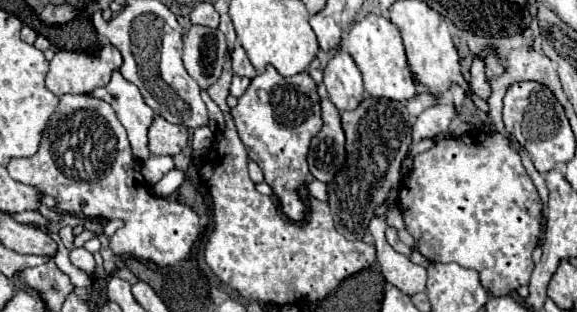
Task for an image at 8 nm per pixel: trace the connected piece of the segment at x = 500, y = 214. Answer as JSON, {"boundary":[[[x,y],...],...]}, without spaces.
{"boundary":[[[471,132],[471,134],[463,134],[459,138],[443,138],[439,140],[431,150],[421,152],[415,156],[413,162],[413,172],[409,172],[409,176],[401,182],[399,186],[399,210],[405,218],[407,230],[411,232],[411,236],[415,238],[415,246],[419,248],[419,252],[429,260],[429,262],[457,262],[463,268],[473,268],[479,272],[481,284],[483,288],[491,294],[491,296],[507,296],[511,292],[515,292],[519,286],[529,284],[529,276],[533,270],[533,260],[531,260],[531,252],[533,248],[539,244],[539,234],[541,234],[541,216],[543,216],[543,204],[541,198],[537,194],[537,188],[533,184],[533,180],[529,178],[529,174],[525,172],[519,154],[509,146],[509,140],[503,134],[483,134],[483,132]]]}

